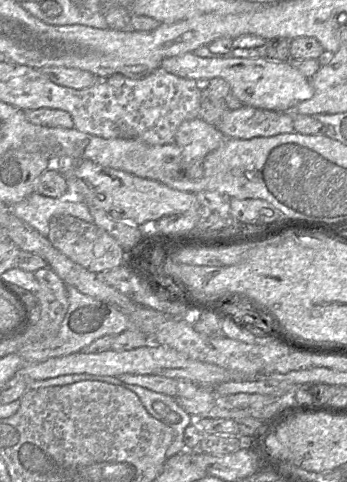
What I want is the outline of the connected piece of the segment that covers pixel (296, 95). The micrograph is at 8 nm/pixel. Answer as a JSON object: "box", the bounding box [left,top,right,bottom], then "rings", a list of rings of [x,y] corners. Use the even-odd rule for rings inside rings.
{"box":[160,52,314,112],"rings":[[[188,52],[165,58],[160,66],[171,74],[201,84],[214,78],[222,78],[230,85],[233,96],[243,105],[258,109],[290,112],[299,102],[308,100],[314,95],[310,80],[293,67],[290,61],[271,61],[267,58],[202,58],[196,56],[194,52]]]}

